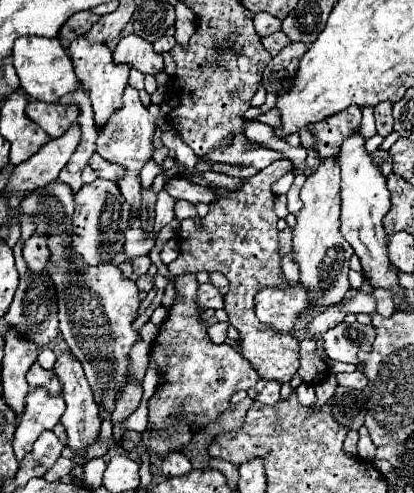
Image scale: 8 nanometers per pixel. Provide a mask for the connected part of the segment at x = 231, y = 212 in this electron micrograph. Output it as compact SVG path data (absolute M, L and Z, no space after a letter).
M279 160L279 162L273 162L271 166L267 166L265 170L261 170L259 174L255 174L253 178L247 178L245 184L237 192L217 190L219 200L209 206L209 214L201 220L201 230L195 228L195 222L191 218L181 222L181 230L179 230L179 250L181 252L179 252L179 258L167 266L171 276L197 274L197 272L221 272L229 280L229 292L225 296L225 312L229 316L229 324L235 326L235 330L239 332L241 354L251 362L251 366L257 370L257 374L263 380L273 380L273 382L279 382L279 384L289 382L293 378L293 374L297 374L297 368L299 368L299 340L289 336L289 334L279 334L277 330L261 324L259 318L255 316L253 298L261 288L285 286L283 270L281 270L281 264L279 264L281 256L277 252L277 244L279 244L277 220L279 218L273 212L275 194L271 192L271 184L277 178L281 178L283 174L291 172L291 168L293 168L293 164L289 160Z

